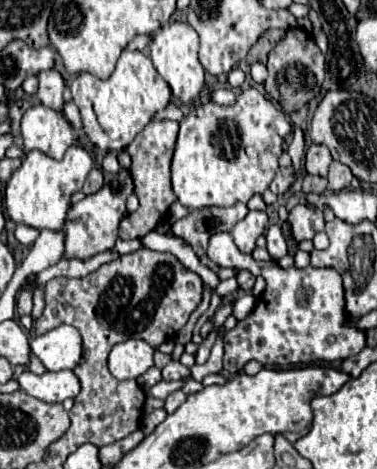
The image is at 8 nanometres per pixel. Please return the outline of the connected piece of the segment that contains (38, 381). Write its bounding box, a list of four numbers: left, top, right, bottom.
[16,368,80,404]

